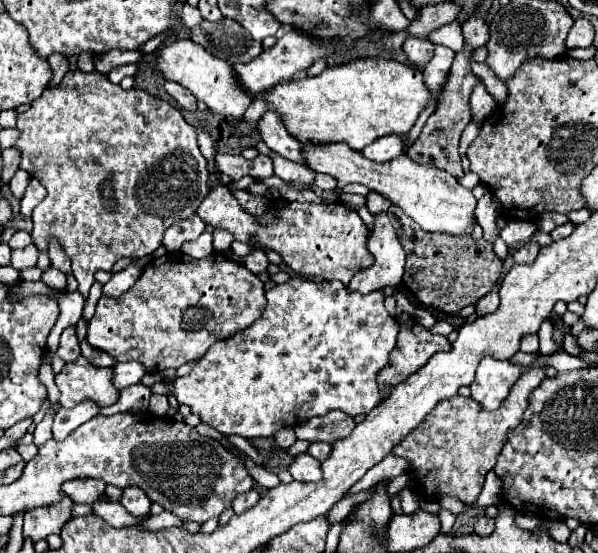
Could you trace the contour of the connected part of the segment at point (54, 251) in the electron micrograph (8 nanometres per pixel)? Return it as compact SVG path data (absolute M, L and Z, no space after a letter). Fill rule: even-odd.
M51 242L49 244L49 260L55 268L59 268L61 272L69 274L71 272L71 262L69 262L69 256L61 250L61 246L57 246L57 242Z

